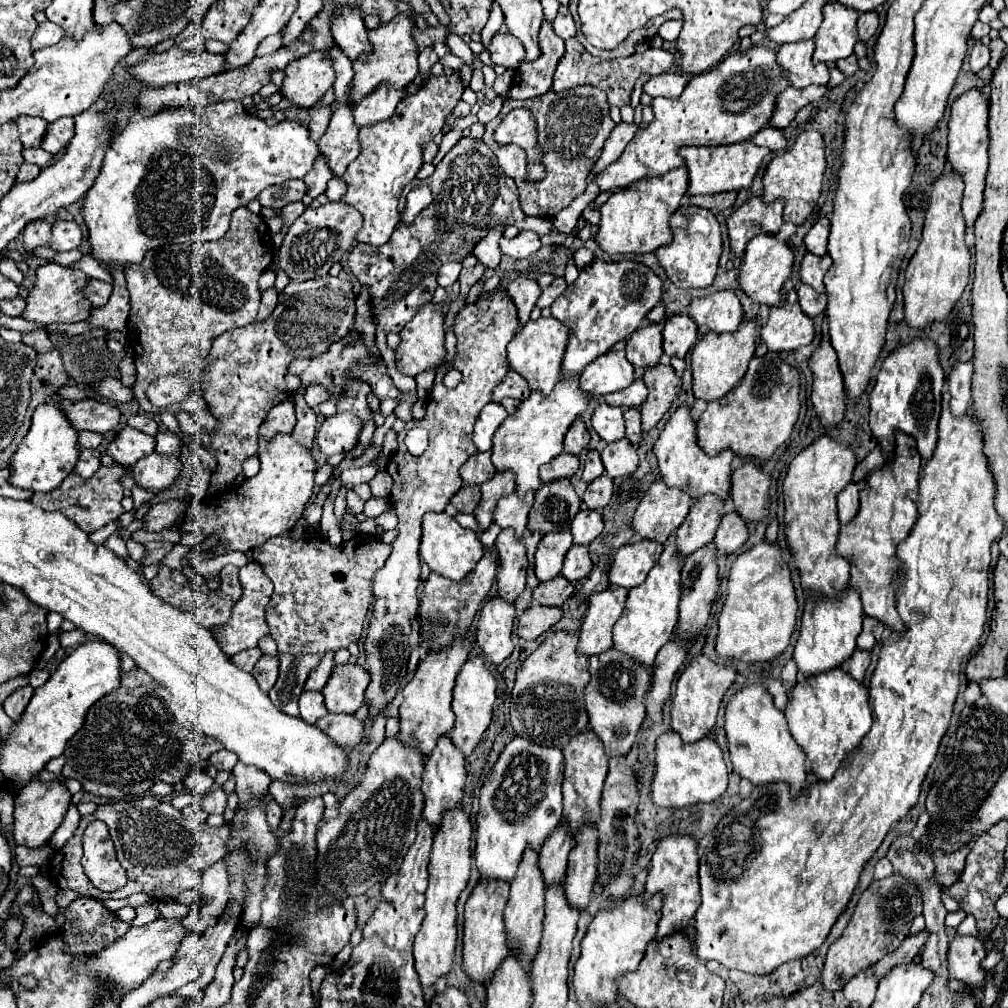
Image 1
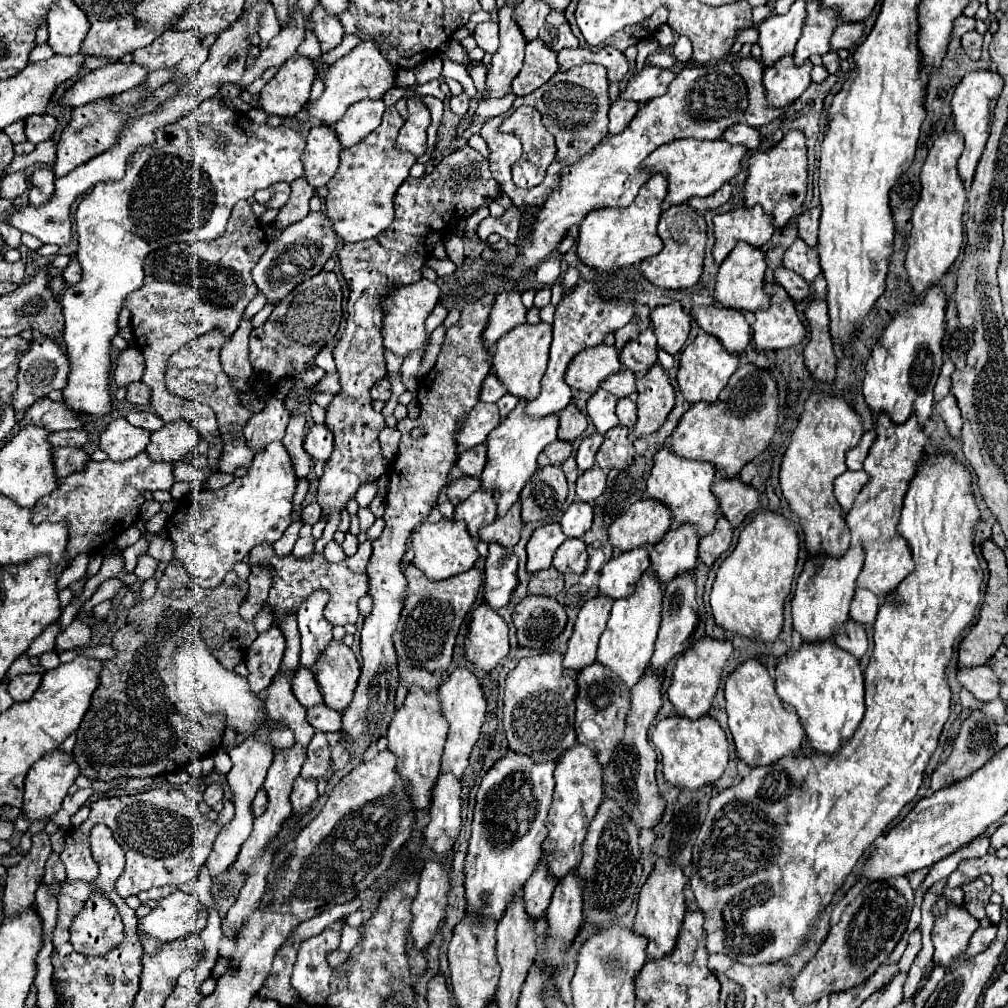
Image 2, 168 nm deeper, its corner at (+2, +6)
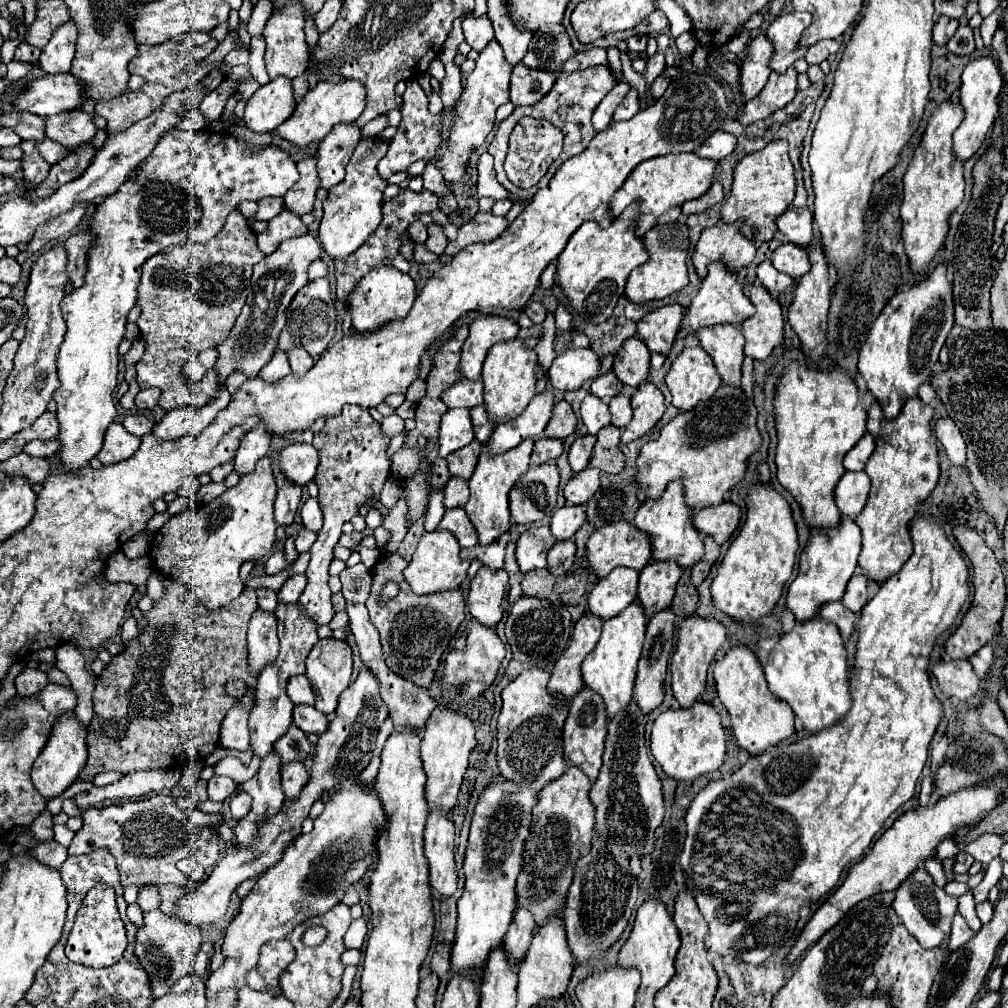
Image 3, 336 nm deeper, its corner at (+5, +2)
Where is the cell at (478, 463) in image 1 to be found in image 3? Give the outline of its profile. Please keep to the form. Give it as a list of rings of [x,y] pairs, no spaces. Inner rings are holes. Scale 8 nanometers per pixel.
[[[473,440],[471,444],[451,452],[445,460],[447,460],[447,466],[449,466],[449,472],[453,476],[459,476],[463,480],[469,480],[473,470],[475,470],[475,464],[479,460],[479,454],[481,454],[481,444],[477,440]]]

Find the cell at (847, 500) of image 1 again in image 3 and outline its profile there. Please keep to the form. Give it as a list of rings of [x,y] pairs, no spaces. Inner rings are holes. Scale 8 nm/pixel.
[[[845,472],[835,488],[835,502],[841,514],[857,518],[867,502],[871,480],[865,472]]]

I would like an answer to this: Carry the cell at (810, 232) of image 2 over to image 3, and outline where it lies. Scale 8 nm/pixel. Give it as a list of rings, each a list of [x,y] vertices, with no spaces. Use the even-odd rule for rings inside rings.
[[[787,208],[781,216],[775,218],[777,228],[787,236],[791,244],[797,244],[805,248],[815,236],[813,236],[813,214],[809,208]]]

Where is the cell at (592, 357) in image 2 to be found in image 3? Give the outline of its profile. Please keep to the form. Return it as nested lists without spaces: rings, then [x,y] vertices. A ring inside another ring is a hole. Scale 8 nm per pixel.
[[[567,348],[551,362],[547,370],[547,382],[563,392],[579,390],[587,380],[593,380],[597,376],[599,366],[601,362],[591,348]]]

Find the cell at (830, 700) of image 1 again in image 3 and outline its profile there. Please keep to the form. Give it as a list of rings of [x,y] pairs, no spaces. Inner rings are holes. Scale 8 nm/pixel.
[[[819,614],[809,620],[795,622],[791,632],[781,634],[763,670],[769,682],[769,690],[793,708],[795,716],[809,732],[829,728],[843,718],[843,712],[849,712],[851,708],[845,644],[839,636],[837,626],[823,620]]]

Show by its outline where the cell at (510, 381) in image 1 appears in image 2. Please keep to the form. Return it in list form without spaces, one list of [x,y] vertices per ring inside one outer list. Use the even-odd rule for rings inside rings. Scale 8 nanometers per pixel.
[[[490,372],[490,376],[486,376],[486,380],[482,384],[480,400],[482,402],[498,402],[504,394],[506,394],[506,386],[502,384],[502,380],[494,372]]]

